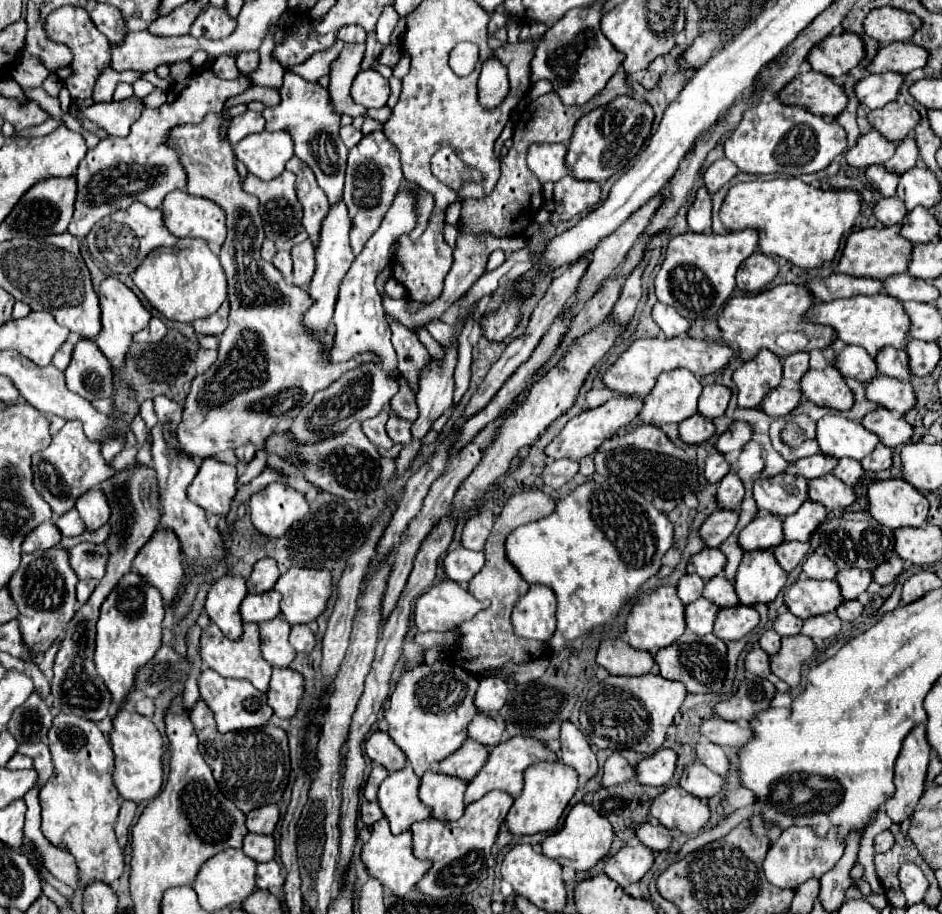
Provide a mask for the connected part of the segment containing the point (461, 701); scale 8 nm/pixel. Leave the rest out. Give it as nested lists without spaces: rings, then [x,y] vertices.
[[[446,661],[416,665],[400,677],[384,719],[388,721],[388,735],[402,749],[418,777],[466,741],[466,727],[478,713],[474,707],[476,687],[478,679],[474,675]]]

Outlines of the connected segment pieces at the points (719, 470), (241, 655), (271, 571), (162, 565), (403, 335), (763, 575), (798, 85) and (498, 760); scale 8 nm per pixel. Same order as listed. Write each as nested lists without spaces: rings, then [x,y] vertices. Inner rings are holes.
[[[716,451],[710,453],[704,463],[704,479],[708,483],[718,483],[726,473],[730,473],[730,465],[726,463],[724,455],[720,455]]]
[[[210,623],[206,629],[202,629],[200,637],[200,655],[202,663],[214,671],[218,671],[222,677],[234,677],[234,679],[250,679],[250,683],[258,691],[268,691],[272,667],[266,663],[266,659],[260,653],[260,637],[258,637],[258,623],[244,623],[244,633],[240,639],[232,641],[228,639],[216,623]]]
[[[266,557],[254,563],[254,571],[248,577],[248,591],[250,593],[264,593],[270,591],[274,587],[274,583],[278,581],[280,571],[276,567],[276,561]]]
[[[158,529],[138,551],[134,559],[134,569],[154,583],[162,593],[166,603],[174,603],[180,595],[180,585],[184,579],[182,551],[178,537],[172,529]]]
[[[386,315],[386,321],[392,331],[392,345],[398,355],[398,371],[410,381],[412,389],[418,389],[418,375],[420,369],[430,361],[430,355],[426,347],[418,341],[418,337],[404,325],[395,323],[390,315]]]
[[[772,551],[744,553],[736,573],[736,595],[742,605],[770,603],[786,585],[786,575]]]
[[[816,71],[798,73],[788,85],[782,87],[778,99],[784,105],[800,105],[812,115],[828,117],[836,117],[848,103],[842,85]]]
[[[512,737],[504,743],[498,743],[490,755],[488,755],[488,761],[486,765],[480,769],[480,773],[468,783],[466,787],[466,793],[464,793],[464,803],[472,803],[472,801],[478,801],[480,797],[484,797],[486,793],[494,791],[494,789],[500,789],[500,791],[506,791],[514,797],[520,795],[520,787],[522,787],[522,773],[526,767],[530,767],[532,763],[536,761],[554,761],[558,759],[558,755],[548,749],[544,743],[538,743],[536,739],[526,739],[526,737]]]

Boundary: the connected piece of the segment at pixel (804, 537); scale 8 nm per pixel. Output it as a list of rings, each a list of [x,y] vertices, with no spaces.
[[[804,501],[802,507],[782,519],[784,541],[808,541],[812,531],[826,519],[826,507],[818,507],[818,503]]]

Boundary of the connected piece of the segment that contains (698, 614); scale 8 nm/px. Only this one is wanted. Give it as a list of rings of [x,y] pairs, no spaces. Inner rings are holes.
[[[700,597],[694,603],[688,603],[684,609],[684,617],[686,617],[686,629],[690,629],[696,635],[708,635],[712,633],[714,627],[714,619],[718,615],[718,607],[714,607],[714,603],[710,603],[708,599]]]

